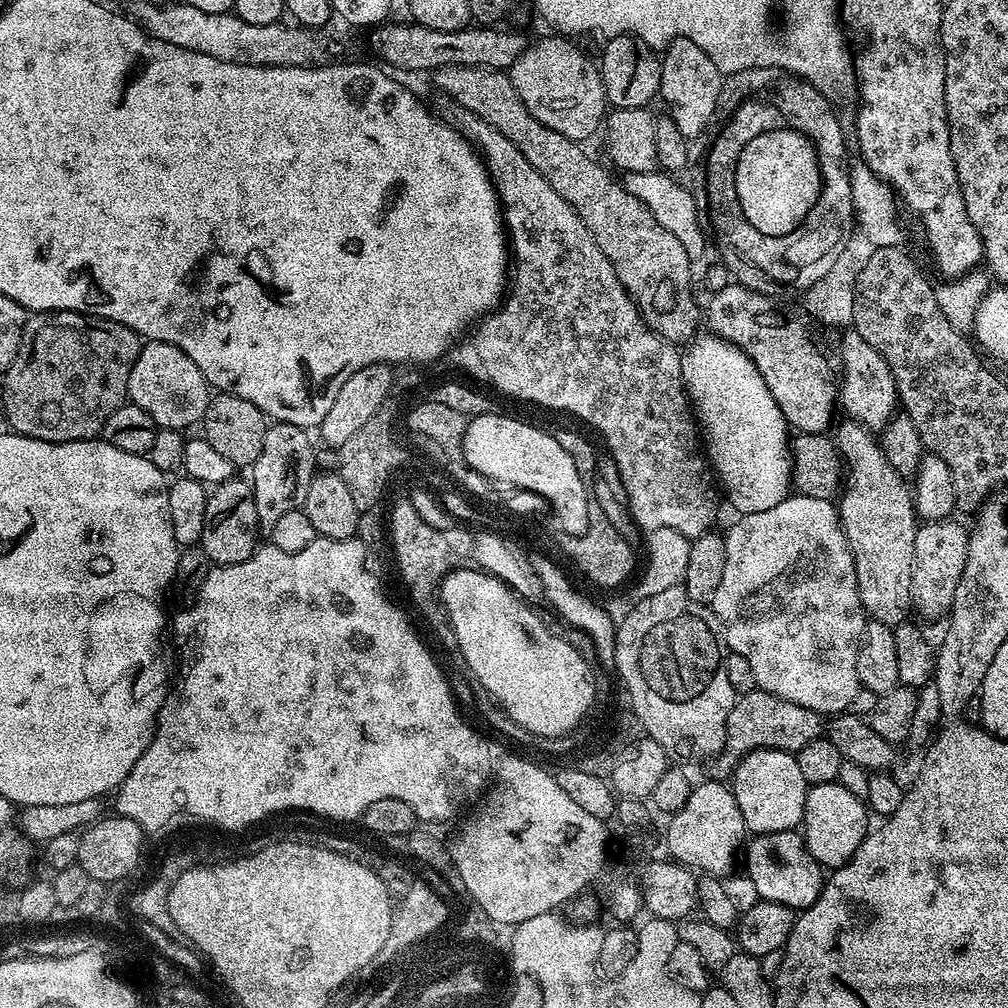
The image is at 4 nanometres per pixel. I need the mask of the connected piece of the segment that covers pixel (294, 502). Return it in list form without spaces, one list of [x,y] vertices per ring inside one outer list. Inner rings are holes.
[[[269,423],[266,439],[262,442],[262,454],[258,454],[250,469],[250,483],[261,529],[271,529],[282,514],[290,514],[290,510],[303,505],[312,479],[318,472],[314,445],[308,441],[308,436],[305,429],[293,424]]]

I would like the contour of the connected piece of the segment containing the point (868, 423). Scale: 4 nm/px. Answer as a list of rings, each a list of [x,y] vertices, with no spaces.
[[[854,330],[840,340],[840,368],[844,373],[838,376],[838,404],[848,411],[847,415],[873,434],[884,431],[892,417],[898,412],[896,379],[882,354],[865,342]]]

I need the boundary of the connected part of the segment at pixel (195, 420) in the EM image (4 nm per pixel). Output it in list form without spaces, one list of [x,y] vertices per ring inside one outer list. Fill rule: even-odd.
[[[149,340],[141,347],[138,358],[130,370],[128,400],[137,404],[150,418],[154,418],[157,429],[175,428],[187,430],[191,424],[199,425],[206,414],[210,399],[208,379],[194,366],[191,358],[186,358],[178,346],[166,342]]]

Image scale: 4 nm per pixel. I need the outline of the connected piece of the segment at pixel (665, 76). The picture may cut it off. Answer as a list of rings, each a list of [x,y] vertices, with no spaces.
[[[678,38],[668,43],[660,56],[660,95],[659,99],[664,100],[666,115],[682,130],[686,137],[694,137],[702,134],[710,114],[717,105],[719,87],[722,86],[724,76],[710,62],[710,54],[698,46],[690,38]]]

